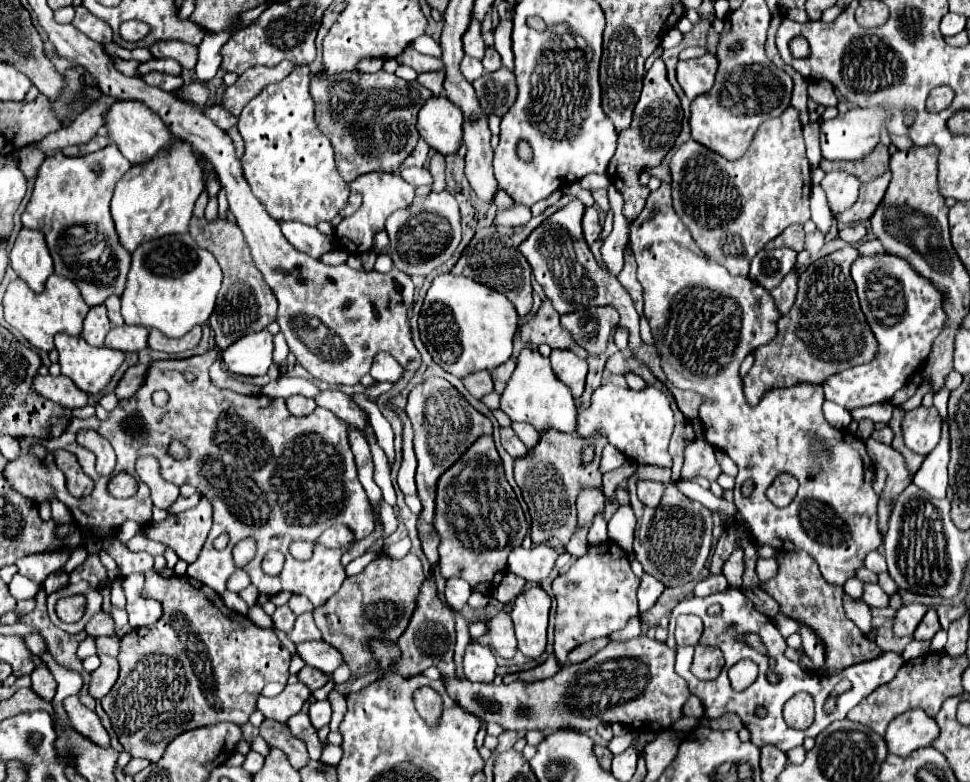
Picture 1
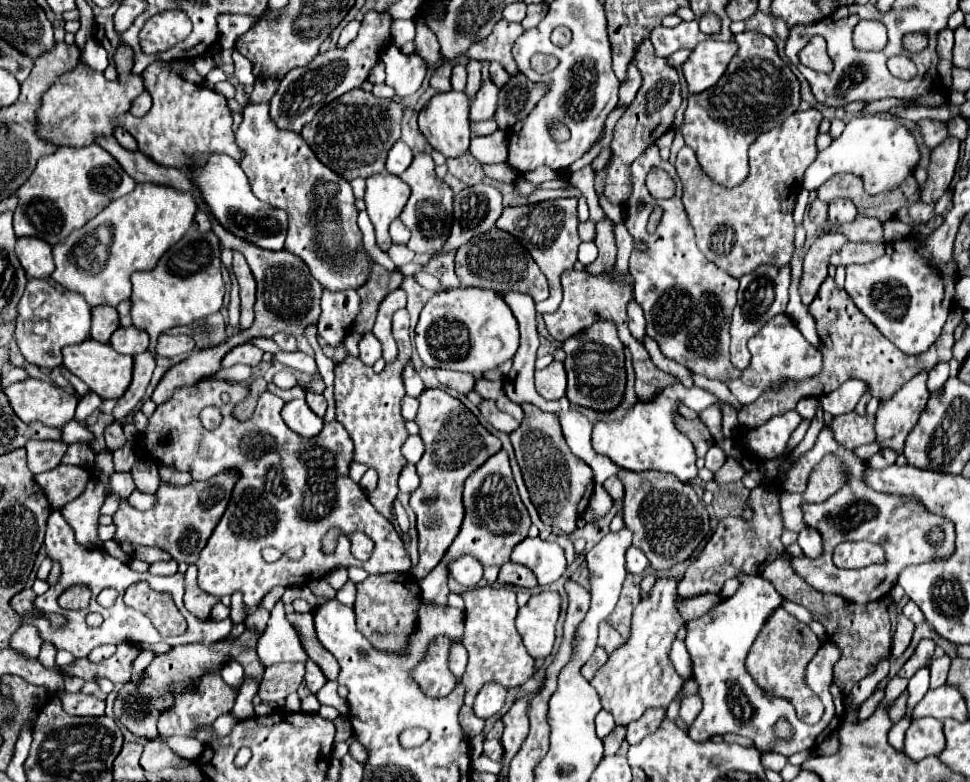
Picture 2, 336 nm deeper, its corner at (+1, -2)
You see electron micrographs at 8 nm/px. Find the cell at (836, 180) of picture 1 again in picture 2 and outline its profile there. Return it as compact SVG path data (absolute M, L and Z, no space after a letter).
M832 201L828 209L828 219L832 225L844 225L856 219L856 207L852 201Z

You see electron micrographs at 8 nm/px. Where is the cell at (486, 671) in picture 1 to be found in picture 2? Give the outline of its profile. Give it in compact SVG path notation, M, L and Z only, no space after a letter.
M484 685L484 689L480 689L480 693L476 695L474 713L480 719L490 719L500 713L500 709L504 707L504 699L506 689L502 685Z

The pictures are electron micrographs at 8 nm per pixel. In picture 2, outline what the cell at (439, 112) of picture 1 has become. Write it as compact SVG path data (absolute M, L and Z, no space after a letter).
M438 93L430 99L426 109L420 111L418 115L418 127L426 141L432 145L432 149L440 151L444 157L460 157L468 151L470 145L470 121L468 121L468 111L470 111L470 99L466 93Z

